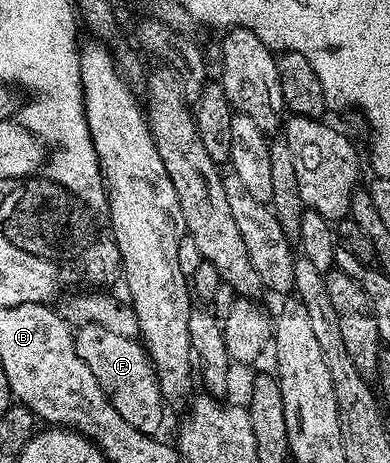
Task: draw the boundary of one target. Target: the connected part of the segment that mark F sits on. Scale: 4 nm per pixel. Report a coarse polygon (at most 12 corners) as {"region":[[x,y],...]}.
{"region":[[99,324],[76,332],[77,352],[111,405],[156,436],[161,386],[136,338]]}

